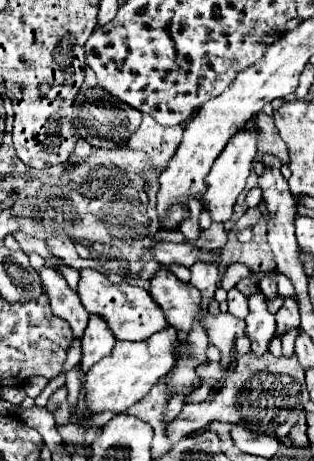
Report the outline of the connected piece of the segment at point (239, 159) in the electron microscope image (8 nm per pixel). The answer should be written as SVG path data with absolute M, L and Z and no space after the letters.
M257 128L253 132L241 130L241 134L235 134L229 140L229 144L225 146L225 150L219 154L217 162L213 164L211 172L205 178L207 190L201 196L203 208L207 208L211 212L211 220L213 222L225 224L225 222L231 220L235 200L241 194L241 190L245 188L245 180L247 180L247 176L249 176L249 172L251 172L251 168L255 164L255 158L257 158Z

